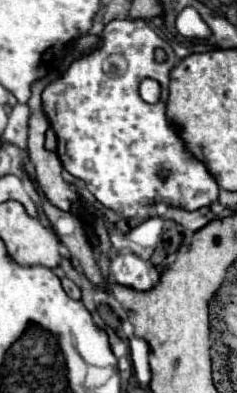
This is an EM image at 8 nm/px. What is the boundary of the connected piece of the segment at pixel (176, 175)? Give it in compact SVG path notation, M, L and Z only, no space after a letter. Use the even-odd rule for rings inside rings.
M112 20L104 24L100 44L86 56L74 60L68 70L52 80L42 92L42 110L58 138L58 158L62 166L80 178L94 198L104 206L116 210L122 208L124 218L134 218L138 206L164 202L166 206L178 206L184 210L198 210L210 206L218 198L218 184L200 162L186 150L186 142L180 138L176 126L166 118L168 76L170 68L178 62L174 50L164 42L144 20ZM156 48L166 50L168 60L158 64L154 60ZM144 78L154 78L162 86L162 98L156 104L148 104L138 94L138 84Z

